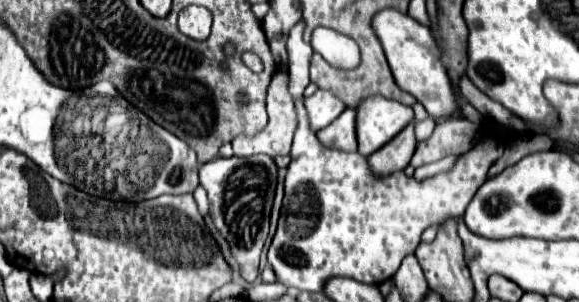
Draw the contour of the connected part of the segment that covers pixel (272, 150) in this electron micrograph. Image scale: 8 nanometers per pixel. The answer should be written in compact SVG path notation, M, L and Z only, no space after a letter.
M275 75L266 95L268 114L267 127L257 135L237 137L233 141L233 151L237 157L249 157L257 153L265 153L269 157L289 155L293 131L297 127L295 109L291 105L291 95L287 87L283 87L283 75Z

